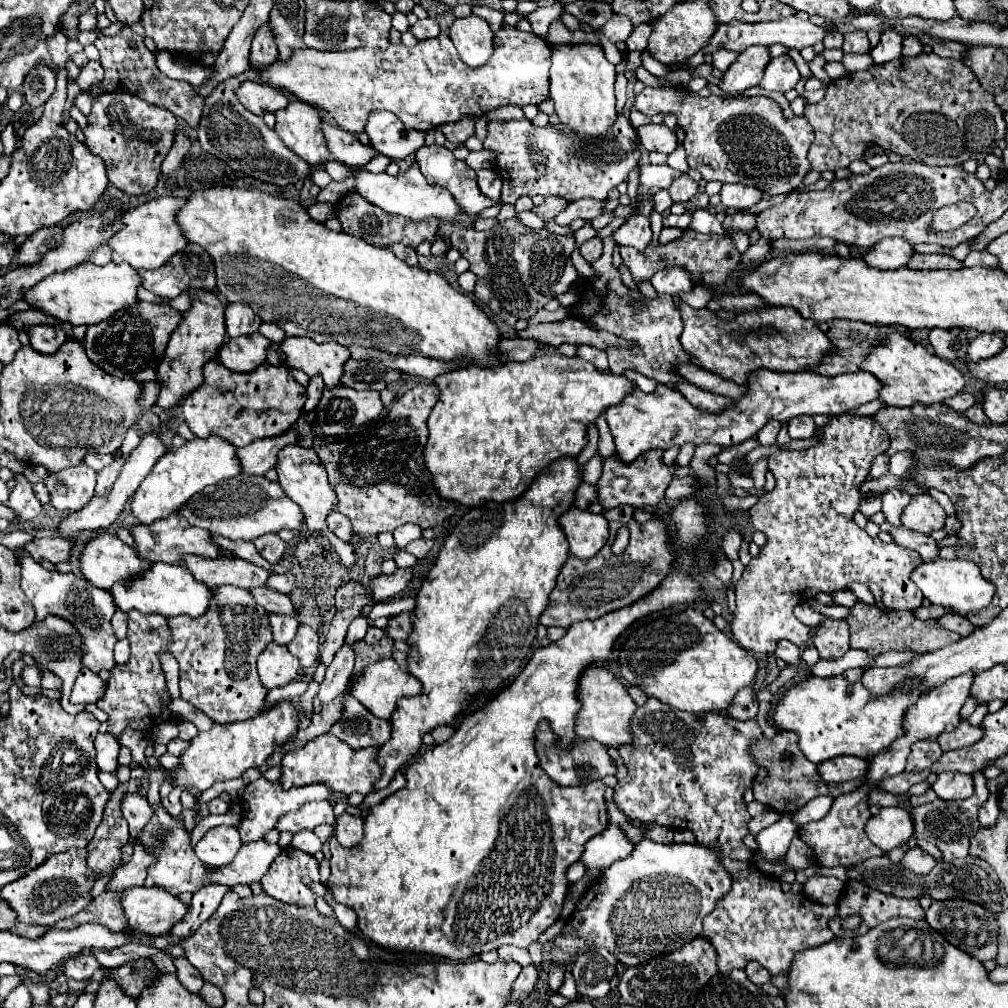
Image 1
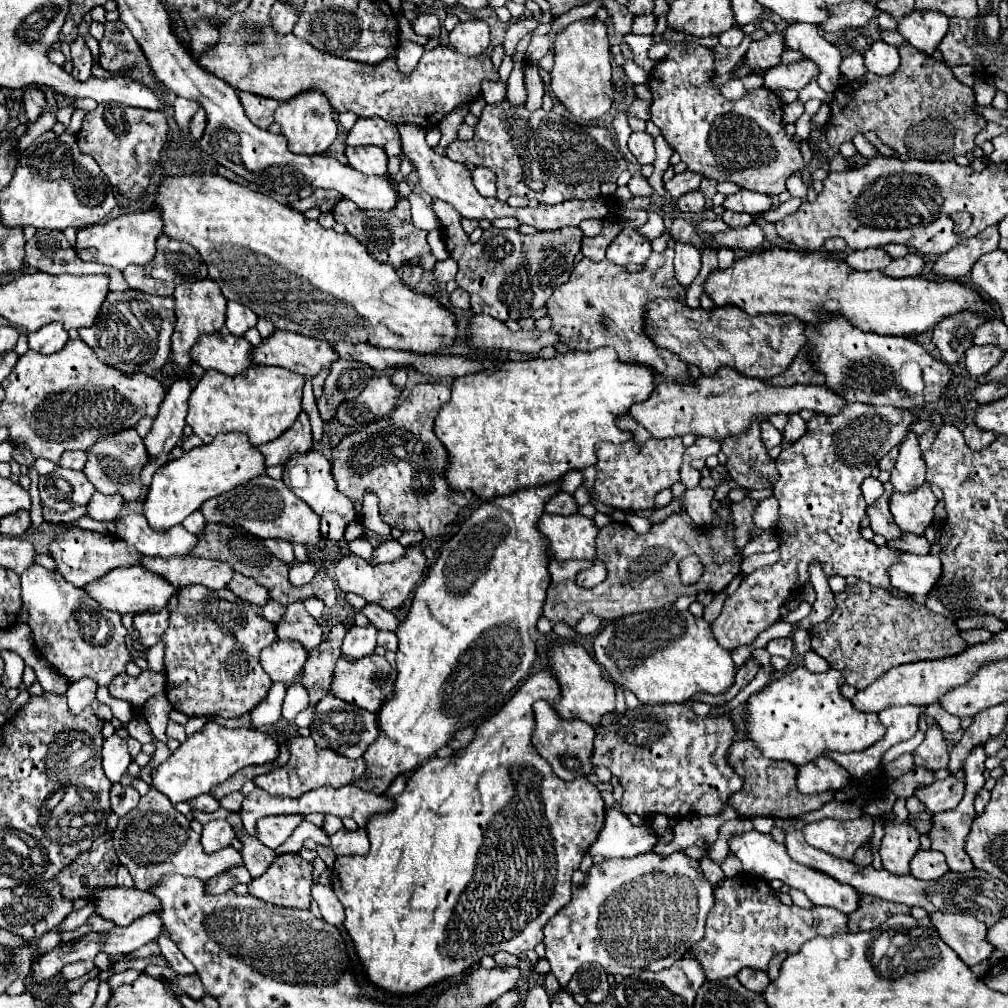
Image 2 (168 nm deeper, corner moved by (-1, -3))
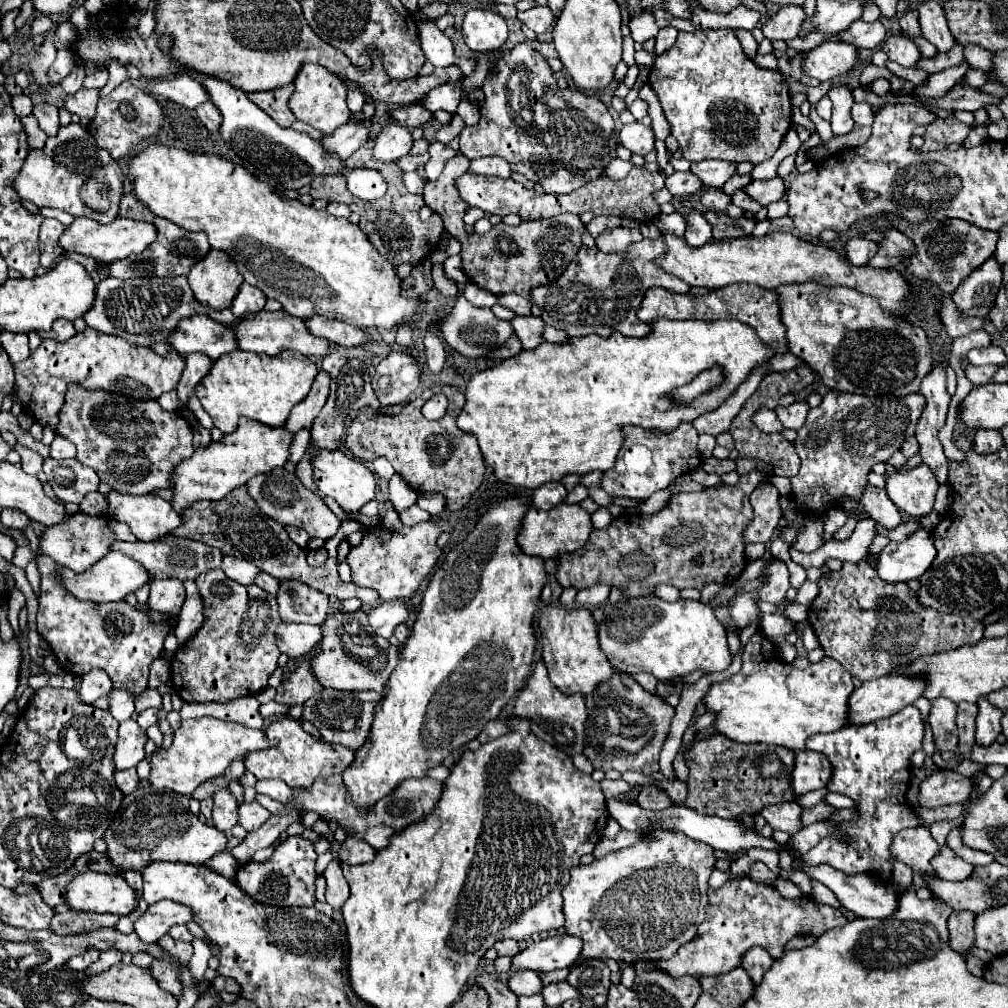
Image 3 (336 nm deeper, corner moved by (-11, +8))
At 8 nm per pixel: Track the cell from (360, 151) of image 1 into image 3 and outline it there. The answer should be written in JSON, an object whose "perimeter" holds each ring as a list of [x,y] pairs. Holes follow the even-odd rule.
{"perimeter":[[[387,123],[375,141],[373,155],[389,163],[407,155],[411,151],[411,145],[413,145],[413,137],[407,127],[397,125],[397,123]]]}

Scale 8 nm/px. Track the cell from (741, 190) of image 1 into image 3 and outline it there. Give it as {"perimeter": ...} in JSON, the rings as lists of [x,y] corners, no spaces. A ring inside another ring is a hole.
{"perimeter":[[[773,177],[769,181],[767,179],[755,179],[753,183],[749,183],[745,187],[745,193],[749,193],[761,205],[769,205],[769,203],[775,203],[775,201],[783,199],[785,183],[783,183],[781,177]]]}

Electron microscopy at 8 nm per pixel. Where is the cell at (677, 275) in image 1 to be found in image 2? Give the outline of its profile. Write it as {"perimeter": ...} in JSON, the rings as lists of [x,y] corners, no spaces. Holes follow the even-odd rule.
{"perimeter":[[[677,244],[673,264],[675,264],[675,280],[683,288],[689,288],[693,278],[701,270],[701,254],[699,254],[699,250],[691,248],[691,244]]]}

